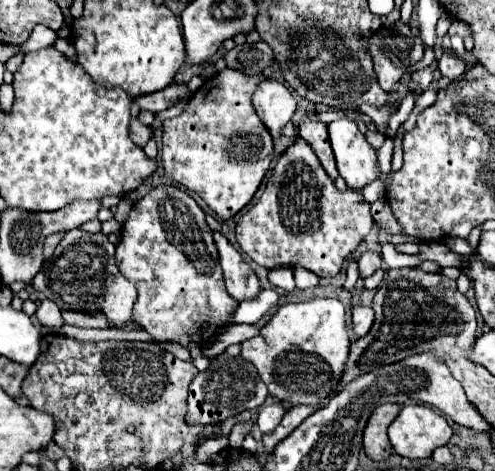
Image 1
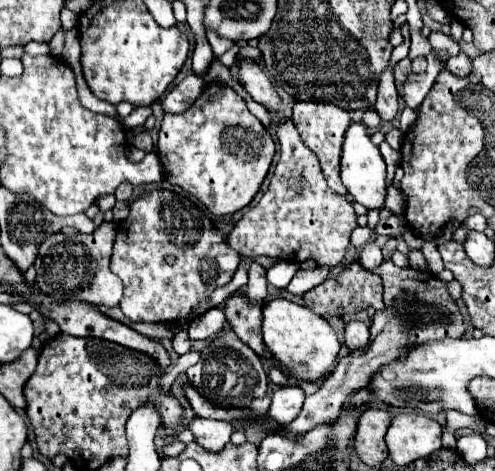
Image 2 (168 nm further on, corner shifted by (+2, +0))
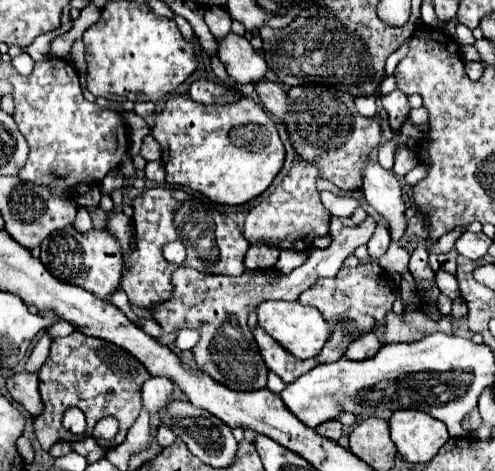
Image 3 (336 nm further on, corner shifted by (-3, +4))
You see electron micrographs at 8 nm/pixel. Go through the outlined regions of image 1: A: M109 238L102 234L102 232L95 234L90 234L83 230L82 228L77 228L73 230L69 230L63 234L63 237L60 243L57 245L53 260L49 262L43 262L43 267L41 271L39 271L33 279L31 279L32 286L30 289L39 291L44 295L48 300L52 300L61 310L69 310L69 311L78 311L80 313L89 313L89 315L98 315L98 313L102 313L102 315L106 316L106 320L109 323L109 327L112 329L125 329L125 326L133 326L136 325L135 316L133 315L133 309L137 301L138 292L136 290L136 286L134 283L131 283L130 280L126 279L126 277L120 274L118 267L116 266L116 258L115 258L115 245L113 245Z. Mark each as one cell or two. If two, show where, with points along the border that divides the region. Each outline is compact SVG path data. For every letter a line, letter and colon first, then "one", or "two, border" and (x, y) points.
A: one

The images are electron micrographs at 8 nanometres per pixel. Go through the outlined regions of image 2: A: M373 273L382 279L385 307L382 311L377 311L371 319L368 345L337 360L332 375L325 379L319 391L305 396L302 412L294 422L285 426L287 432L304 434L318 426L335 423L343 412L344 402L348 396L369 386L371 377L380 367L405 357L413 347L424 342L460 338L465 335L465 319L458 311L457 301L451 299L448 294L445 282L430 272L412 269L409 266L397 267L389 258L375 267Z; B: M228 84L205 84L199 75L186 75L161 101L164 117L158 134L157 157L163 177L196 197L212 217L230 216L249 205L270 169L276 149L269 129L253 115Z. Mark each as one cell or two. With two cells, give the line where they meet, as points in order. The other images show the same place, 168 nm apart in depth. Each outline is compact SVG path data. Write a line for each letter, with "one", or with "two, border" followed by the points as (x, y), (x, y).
A: one
B: two, border (207, 84), (189, 107), (179, 113), (165, 113)

